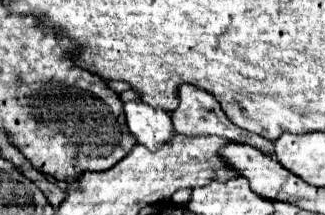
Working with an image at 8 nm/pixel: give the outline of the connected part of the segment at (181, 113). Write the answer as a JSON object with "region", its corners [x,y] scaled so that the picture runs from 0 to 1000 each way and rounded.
{"region":[[[557,395],[551,423],[545,423],[545,451],[551,451],[551,498],[532,516],[538,619],[563,619],[575,637],[674,628],[674,637],[692,637],[692,647],[711,647],[711,656],[729,656],[729,665],[754,665],[754,674],[809,693],[809,712],[822,712],[822,721],[840,712],[840,665],[834,656],[822,656],[815,637],[797,637],[785,619],[766,619],[766,609],[729,591],[723,572],[711,572],[711,553],[686,526],[686,507],[674,498],[674,479],[643,433],[606,414],[594,395]]]}

